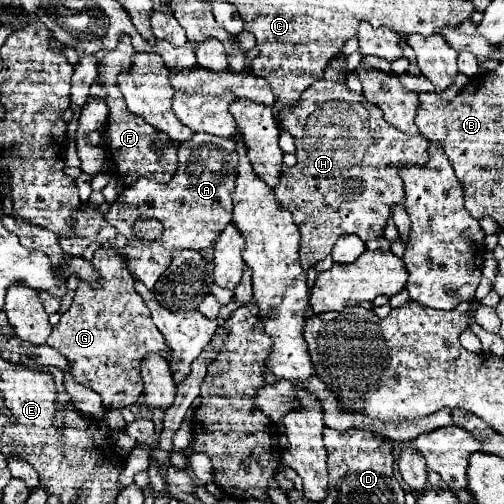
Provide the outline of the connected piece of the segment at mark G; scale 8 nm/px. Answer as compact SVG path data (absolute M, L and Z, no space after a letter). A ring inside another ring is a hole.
M97 249L93 265L101 275L99 287L93 289L85 283L77 287L69 311L53 327L47 345L71 361L71 373L77 383L99 393L105 407L121 409L137 403L143 393L141 363L145 355L159 353L167 361L171 357L167 357L167 341L163 341L147 305L133 287L133 277L125 261L115 251Z

